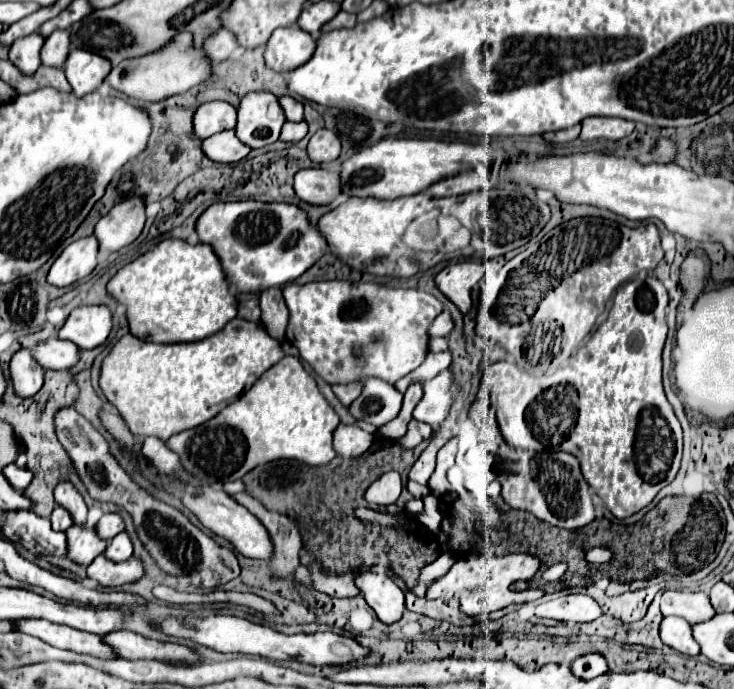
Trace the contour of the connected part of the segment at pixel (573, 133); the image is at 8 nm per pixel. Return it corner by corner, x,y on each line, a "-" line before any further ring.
574,125
570,129
562,129
558,133
546,133
544,139
550,143
568,143
568,141
574,141
578,135
580,135
580,125

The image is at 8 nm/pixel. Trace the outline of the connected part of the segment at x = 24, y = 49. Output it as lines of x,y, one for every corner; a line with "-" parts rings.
32,33
28,37
22,37
20,41
14,41
8,59
22,71
32,75
40,67
40,49
44,45
44,37
40,33

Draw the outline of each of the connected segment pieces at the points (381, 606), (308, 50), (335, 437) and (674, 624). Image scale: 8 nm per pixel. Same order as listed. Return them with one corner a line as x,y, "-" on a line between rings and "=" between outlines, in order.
362,569
362,573
356,577
356,585
382,623
396,623
402,617
406,609
404,593
388,575
378,575
=
300,27
276,29
266,45
266,65
276,73
290,73
304,65
316,49
316,41
=
338,425
332,433
332,447
338,457
360,457
374,437
356,425
=
664,617
662,619
660,639
668,647
672,647
684,655
698,655
700,653
700,647
696,645
696,641
692,637
692,625
680,617

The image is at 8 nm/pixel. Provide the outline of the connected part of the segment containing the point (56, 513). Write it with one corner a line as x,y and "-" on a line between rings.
56,507
50,515
50,521
52,521
54,531
66,531
72,525
72,519
68,517
68,511
64,507

